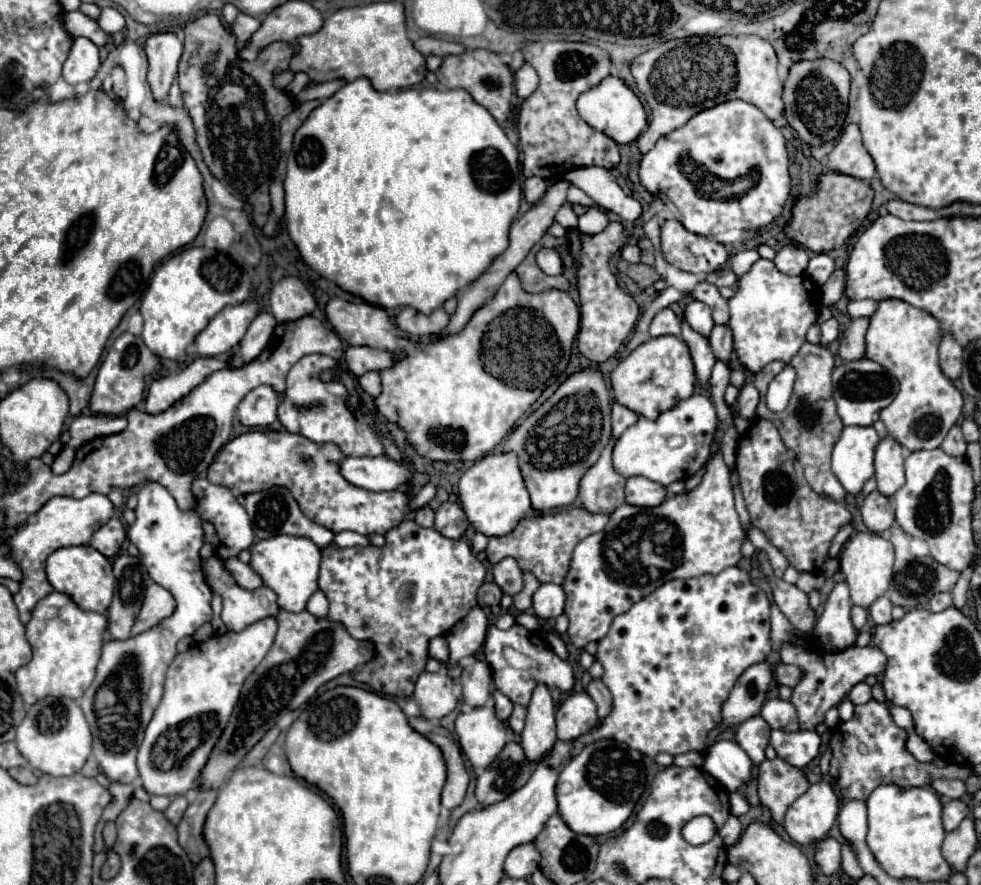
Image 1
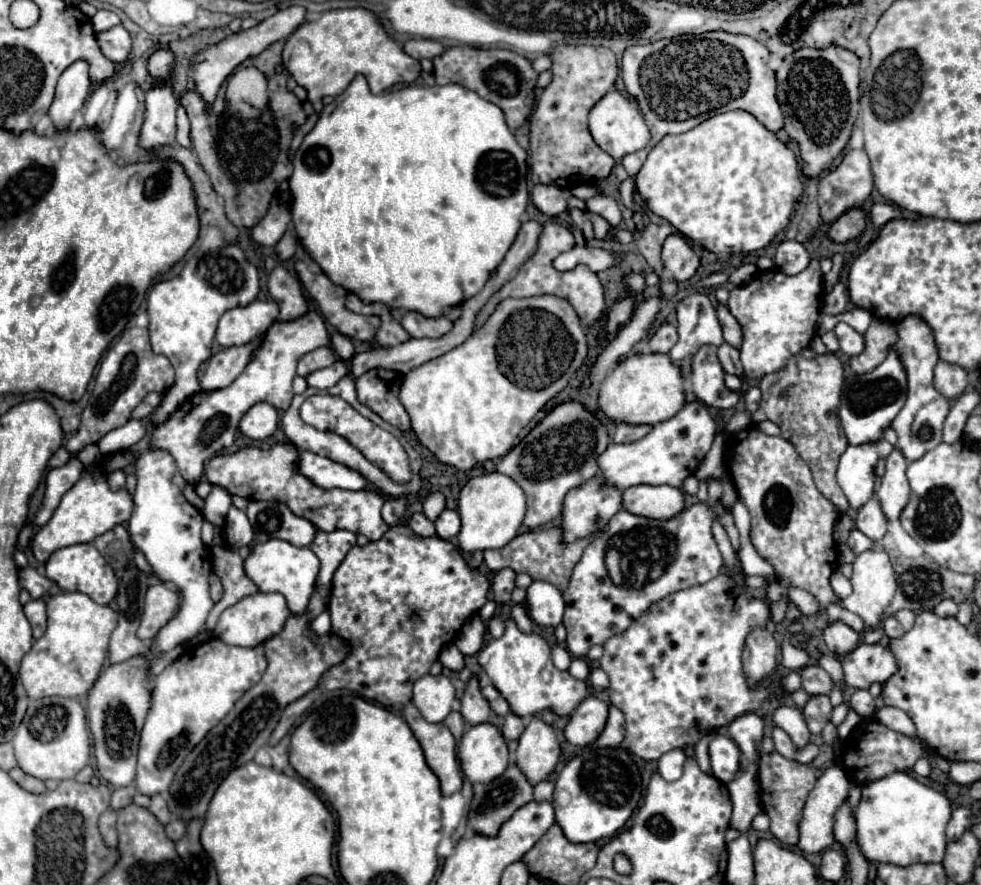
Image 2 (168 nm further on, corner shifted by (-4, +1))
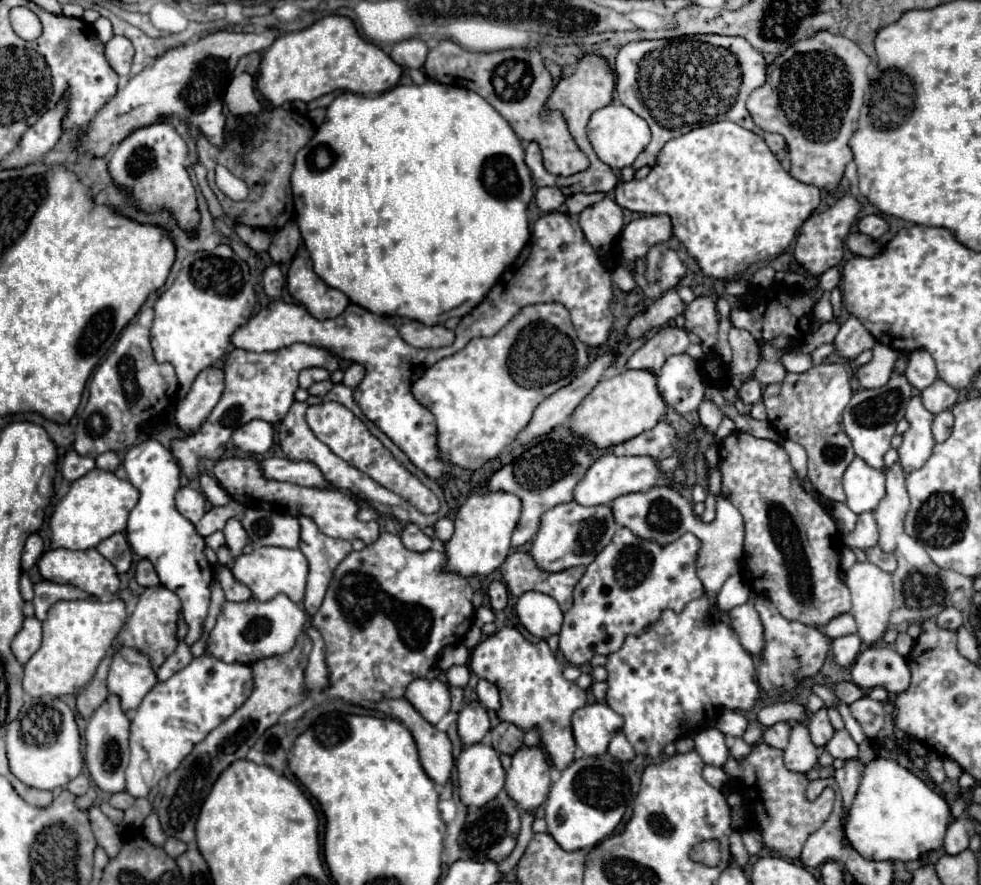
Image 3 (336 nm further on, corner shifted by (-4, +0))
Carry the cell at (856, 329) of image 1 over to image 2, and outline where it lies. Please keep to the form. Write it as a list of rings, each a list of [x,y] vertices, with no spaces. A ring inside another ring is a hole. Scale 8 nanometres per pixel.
[[[875,316],[869,330],[865,332],[865,348],[863,348],[863,352],[859,356],[851,356],[849,366],[857,374],[871,372],[875,366],[879,366],[885,360],[885,356],[889,354],[889,346],[895,340],[897,340],[897,334],[895,334],[893,322]]]

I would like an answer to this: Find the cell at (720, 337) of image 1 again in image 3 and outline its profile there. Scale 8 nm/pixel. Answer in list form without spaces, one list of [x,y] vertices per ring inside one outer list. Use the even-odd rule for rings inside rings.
[[[749,379],[743,383],[741,391],[739,391],[739,399],[743,401],[743,405],[753,405],[761,399],[761,383],[757,383],[755,379]]]

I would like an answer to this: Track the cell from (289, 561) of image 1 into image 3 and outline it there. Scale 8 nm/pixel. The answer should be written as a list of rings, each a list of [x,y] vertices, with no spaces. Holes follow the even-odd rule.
[[[259,547],[249,555],[239,555],[231,567],[235,579],[245,583],[255,599],[269,601],[277,593],[285,593],[291,601],[301,603],[305,595],[305,581],[309,573],[309,565],[305,555],[299,549],[283,549],[283,547]]]

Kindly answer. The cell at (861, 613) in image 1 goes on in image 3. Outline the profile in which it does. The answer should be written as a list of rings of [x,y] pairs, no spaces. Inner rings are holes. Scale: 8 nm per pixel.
[[[845,613],[845,615],[839,615],[835,619],[831,619],[823,629],[821,629],[829,639],[837,639],[837,637],[843,637],[843,635],[851,635],[851,633],[857,633],[857,625],[855,625],[855,619]]]

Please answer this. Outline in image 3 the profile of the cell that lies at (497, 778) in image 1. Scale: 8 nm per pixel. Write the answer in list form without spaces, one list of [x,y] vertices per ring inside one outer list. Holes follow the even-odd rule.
[[[501,791],[497,795],[497,799],[489,801],[485,807],[479,807],[479,809],[469,807],[467,821],[463,825],[463,835],[459,835],[457,841],[463,849],[465,859],[477,859],[479,863],[485,863],[485,861],[501,863],[515,849],[519,825],[521,825],[521,821],[519,821],[519,809],[515,805],[515,801],[505,791]]]

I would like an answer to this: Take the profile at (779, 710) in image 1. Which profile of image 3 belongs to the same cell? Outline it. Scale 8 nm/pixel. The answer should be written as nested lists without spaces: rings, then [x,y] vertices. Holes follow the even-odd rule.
[[[803,723],[793,725],[789,745],[785,749],[785,765],[789,771],[807,773],[817,765],[817,747],[813,745],[809,731]]]

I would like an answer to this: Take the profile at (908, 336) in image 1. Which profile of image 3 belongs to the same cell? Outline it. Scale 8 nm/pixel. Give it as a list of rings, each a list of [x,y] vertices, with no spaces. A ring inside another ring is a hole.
[[[913,397],[907,405],[905,419],[911,423],[911,427],[903,433],[903,443],[899,447],[899,463],[903,471],[909,473],[917,467],[923,467],[933,451],[935,439],[931,435],[931,421],[935,417],[925,411],[919,397]]]

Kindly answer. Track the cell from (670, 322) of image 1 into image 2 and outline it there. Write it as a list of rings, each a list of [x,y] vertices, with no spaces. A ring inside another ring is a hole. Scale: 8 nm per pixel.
[[[661,324],[659,330],[649,338],[651,352],[669,352],[677,342],[677,328],[671,324]]]

